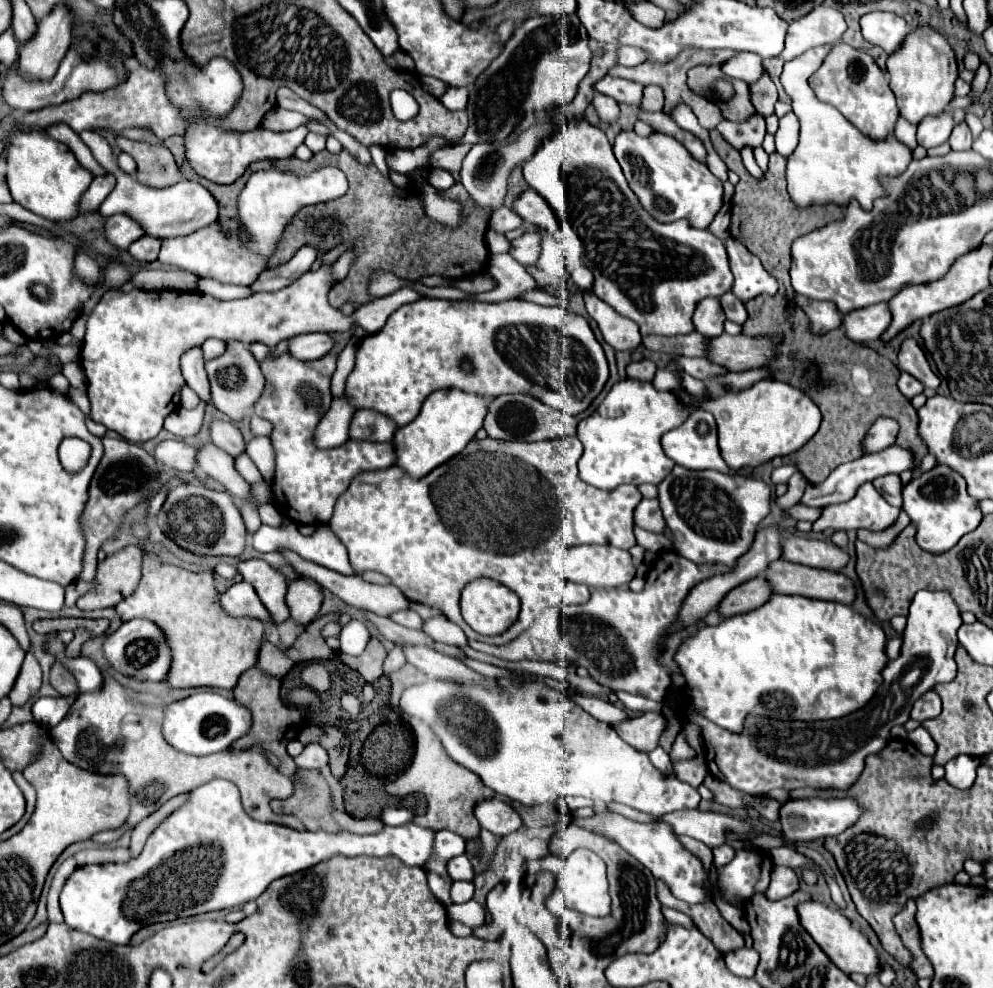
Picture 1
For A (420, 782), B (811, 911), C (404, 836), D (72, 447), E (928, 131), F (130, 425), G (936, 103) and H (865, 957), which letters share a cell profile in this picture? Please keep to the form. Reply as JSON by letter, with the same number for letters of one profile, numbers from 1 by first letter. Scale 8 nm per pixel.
{"A":1,"B":2,"C":3,"D":4,"E":5,"F":6,"G":7,"H":2}

